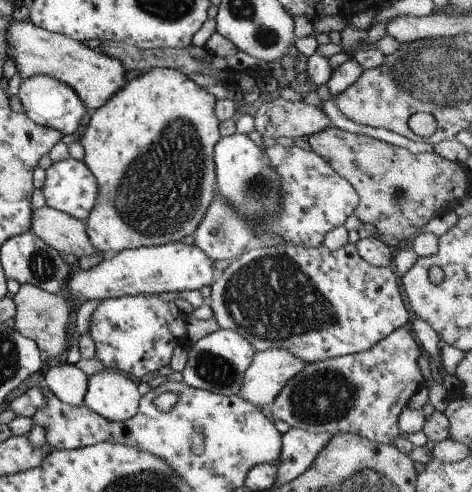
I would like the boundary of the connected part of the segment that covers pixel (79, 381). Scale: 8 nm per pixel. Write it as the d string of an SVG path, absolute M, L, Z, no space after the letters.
M62 364L50 368L44 376L43 385L58 400L67 406L83 404L88 377L74 365Z

